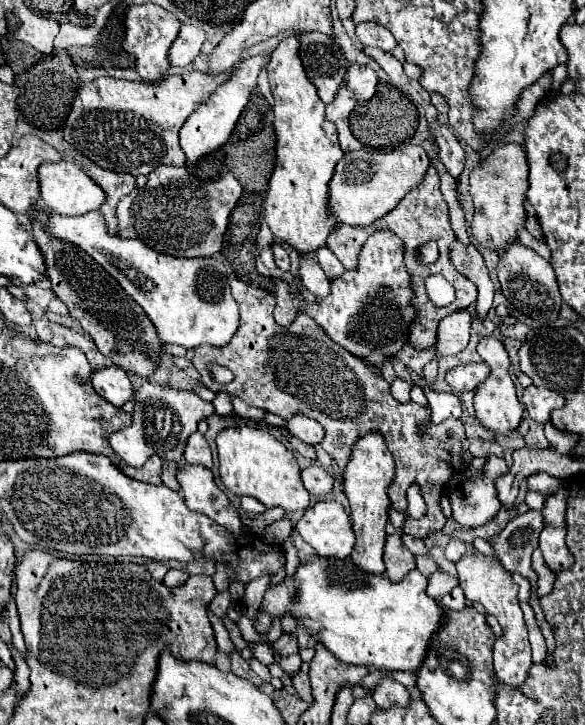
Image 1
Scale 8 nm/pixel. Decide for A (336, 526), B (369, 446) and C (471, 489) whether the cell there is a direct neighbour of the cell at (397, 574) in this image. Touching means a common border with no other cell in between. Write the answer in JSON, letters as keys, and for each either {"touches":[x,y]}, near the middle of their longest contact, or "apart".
{"A":"apart","B":{"touches":[383,555]},"C":"apart"}

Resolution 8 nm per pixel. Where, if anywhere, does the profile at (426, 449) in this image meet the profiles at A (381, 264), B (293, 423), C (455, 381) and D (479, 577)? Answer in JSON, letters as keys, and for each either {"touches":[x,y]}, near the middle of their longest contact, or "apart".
{"A":{"touches":[320,327]},"B":{"touches":[303,414]},"C":"apart","D":"apart"}

